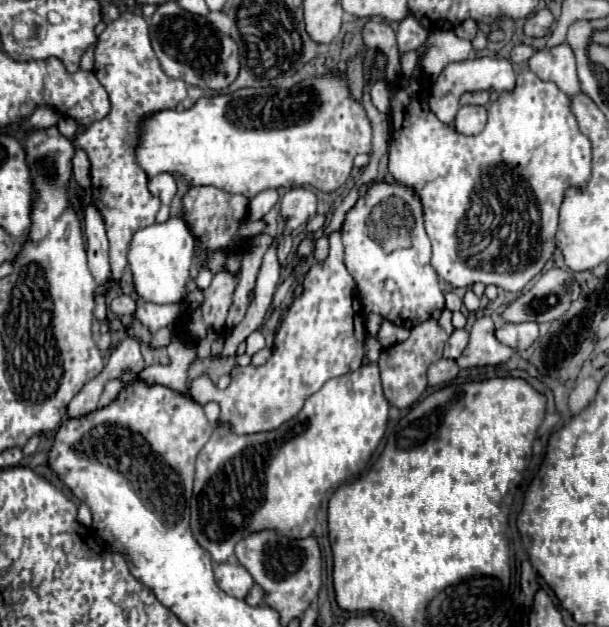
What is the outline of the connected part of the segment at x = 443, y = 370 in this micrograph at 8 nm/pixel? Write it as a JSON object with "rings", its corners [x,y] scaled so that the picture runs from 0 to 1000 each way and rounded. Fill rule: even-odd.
{"rings":[[[722,571],[719,577],[713,577],[706,587],[703,587],[703,612],[706,616],[726,616],[726,612],[736,612],[749,603],[752,596],[752,581],[745,574],[732,574],[732,571]]]}

